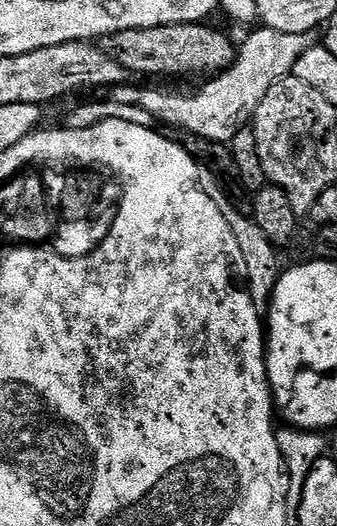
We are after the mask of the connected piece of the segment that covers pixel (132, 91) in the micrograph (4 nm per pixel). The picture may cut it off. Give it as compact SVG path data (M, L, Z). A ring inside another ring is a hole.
M257 26L252 29L254 31L246 38L240 41L237 59L226 72L220 73L202 86L198 92L163 92L159 88L129 88L130 86L117 86L112 89L112 103L122 104L123 106L135 106L147 110L149 114L154 116L156 121L170 124L173 128L182 128L182 133L190 136L198 136L204 140L214 140L220 144L229 144L235 134L239 134L239 130L243 130L252 121L253 116L257 112L259 102L263 102L263 98L267 94L267 90L271 90L271 86L275 86L286 76L290 75L295 66L295 62L299 62L299 58L303 58L303 54L309 48L314 47L314 37L309 34L287 34L283 30L275 30L274 28L266 28Z

